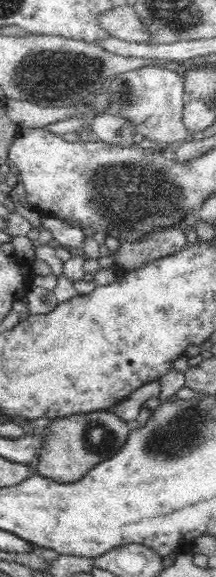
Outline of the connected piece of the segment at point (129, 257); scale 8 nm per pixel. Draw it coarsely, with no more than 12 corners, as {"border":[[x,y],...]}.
{"border":[[184,229],[156,230],[141,241],[120,242],[114,259],[135,271],[181,252]]}

